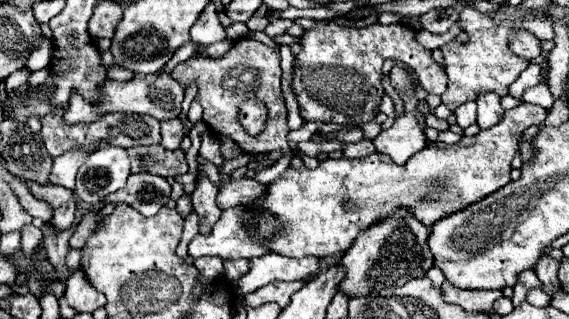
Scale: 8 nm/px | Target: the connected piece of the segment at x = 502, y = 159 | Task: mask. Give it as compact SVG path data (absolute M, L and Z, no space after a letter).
M522 102L520 106L508 110L496 126L482 130L478 136L466 136L460 144L430 142L424 150L420 150L402 166L394 164L390 156L372 154L360 160L350 160L350 158L326 160L320 162L314 170L288 168L282 178L270 184L268 194L254 200L256 208L272 212L278 220L286 224L282 234L276 234L272 240L266 240L266 246L272 252L278 252L282 256L292 256L292 258L342 256L344 252L348 252L352 240L356 240L356 236L360 236L360 232L368 228L368 224L376 224L376 220L382 220L384 216L392 216L392 212L398 212L400 208L408 208L408 212L412 212L412 216L416 216L420 224L432 228L432 224L436 224L438 220L454 212L460 212L470 204L476 204L484 200L488 194L506 186L510 182L510 162L518 150L518 140L522 132L532 124L540 126L544 118L546 118L546 110L542 106Z

